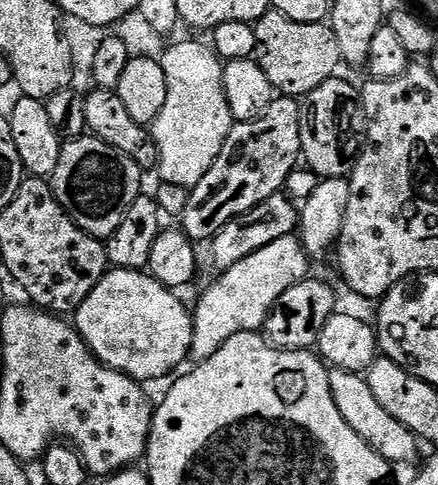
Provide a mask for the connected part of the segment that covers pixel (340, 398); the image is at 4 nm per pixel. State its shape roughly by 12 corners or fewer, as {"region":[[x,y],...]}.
{"region":[[333,368],[331,398],[347,426],[393,466],[417,437],[391,418],[362,373]]}

